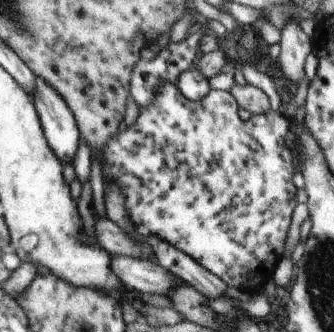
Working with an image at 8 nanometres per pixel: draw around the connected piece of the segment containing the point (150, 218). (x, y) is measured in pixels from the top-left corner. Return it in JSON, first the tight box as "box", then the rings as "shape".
{"box":[102,80,296,293],"shape":[[[163,80],[163,82],[157,84],[153,100],[147,104],[147,108],[139,109],[135,122],[107,143],[106,150],[103,151],[102,179],[104,182],[113,180],[117,184],[117,188],[122,189],[126,196],[126,209],[130,214],[131,222],[135,226],[135,232],[139,236],[144,238],[149,234],[155,234],[159,240],[165,240],[167,244],[171,244],[173,248],[177,248],[194,262],[197,262],[201,268],[211,272],[213,276],[217,276],[217,279],[221,280],[227,288],[257,293],[269,280],[275,264],[281,260],[285,232],[287,232],[287,226],[289,226],[291,210],[295,206],[296,187],[293,185],[295,166],[293,166],[293,156],[291,156],[289,148],[283,142],[285,134],[287,134],[287,120],[283,116],[279,116],[275,110],[270,109],[265,114],[251,115],[243,122],[237,116],[237,106],[235,106],[235,100],[233,100],[233,96],[229,94],[229,91],[209,90],[207,96],[201,98],[201,100],[187,100],[179,93],[174,84]]]}

